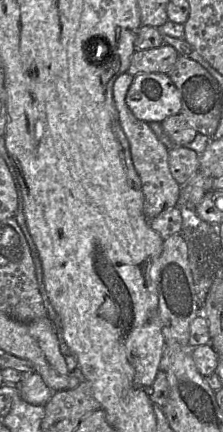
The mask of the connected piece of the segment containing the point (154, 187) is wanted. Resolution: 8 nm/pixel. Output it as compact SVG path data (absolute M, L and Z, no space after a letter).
M128 72L121 74L113 86L113 99L118 111L122 130L129 142L130 154L133 165L141 179L144 196L143 210L149 221L162 213L164 210L176 206L180 195L180 185L173 178L169 163L169 149L157 138L148 123L137 119L126 103L126 95L134 76Z

